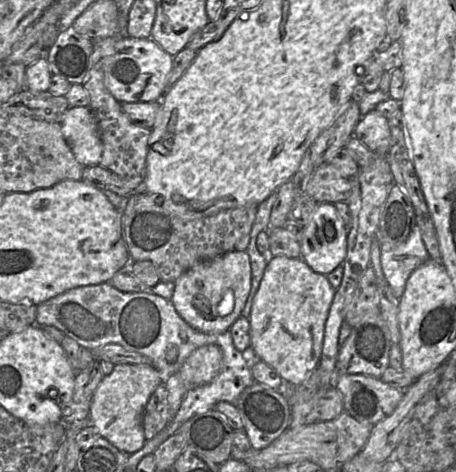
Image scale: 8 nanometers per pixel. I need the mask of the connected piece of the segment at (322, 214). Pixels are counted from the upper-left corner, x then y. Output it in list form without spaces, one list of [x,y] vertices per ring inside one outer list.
[[[318,203],[304,226],[301,259],[317,273],[327,275],[344,262],[348,230],[335,203]]]

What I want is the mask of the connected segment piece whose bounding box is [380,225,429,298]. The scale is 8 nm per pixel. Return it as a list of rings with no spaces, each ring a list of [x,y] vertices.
[[[417,225],[412,227],[404,243],[393,249],[381,251],[382,271],[397,298],[403,294],[411,273],[428,259],[429,254]]]

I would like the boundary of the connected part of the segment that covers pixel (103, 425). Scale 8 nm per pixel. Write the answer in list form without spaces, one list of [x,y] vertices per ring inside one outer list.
[[[116,364],[94,392],[90,406],[92,426],[120,451],[132,454],[140,450],[146,442],[142,426],[146,404],[156,388],[166,384],[166,379],[152,364]]]

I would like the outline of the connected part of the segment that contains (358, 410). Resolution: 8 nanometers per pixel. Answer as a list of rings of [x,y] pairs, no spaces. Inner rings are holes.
[[[337,371],[337,389],[344,410],[361,422],[376,424],[389,416],[404,395],[404,389],[392,387],[380,379],[364,374]]]

